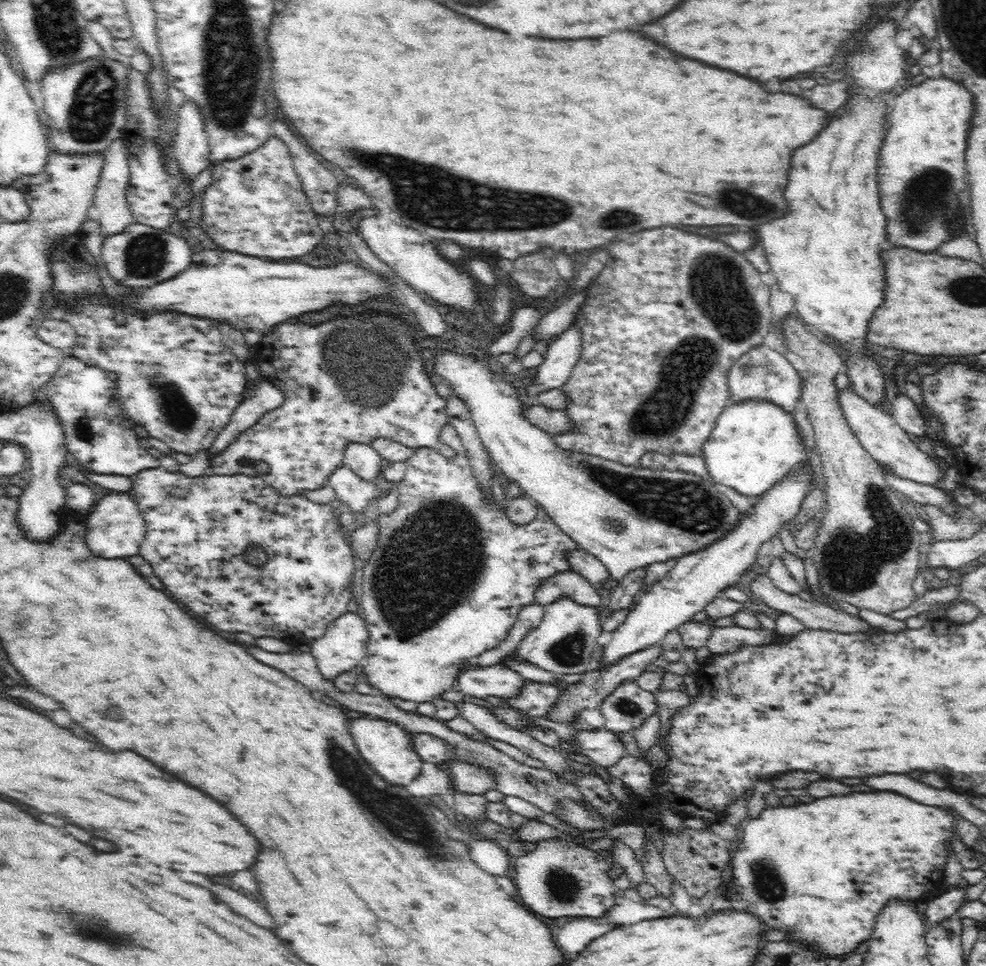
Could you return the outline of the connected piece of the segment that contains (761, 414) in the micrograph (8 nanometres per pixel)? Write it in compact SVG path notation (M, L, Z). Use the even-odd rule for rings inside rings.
M747 400L740 403L732 402L722 410L722 414L716 420L714 430L710 432L710 438L704 442L704 460L708 464L708 470L712 478L728 488L734 488L736 492L746 496L760 496L765 489L780 480L790 469L804 464L808 458L806 446L802 443L800 431L794 423L794 417L786 410L777 407L776 404L763 400Z

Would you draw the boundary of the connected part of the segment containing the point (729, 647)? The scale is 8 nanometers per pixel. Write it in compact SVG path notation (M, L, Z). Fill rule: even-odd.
M721 625L715 626L711 631L710 640L706 642L707 650L712 654L728 654L738 650L740 646L749 644L750 646L764 646L772 644L776 640L777 632L762 629L742 629L734 627L722 628Z

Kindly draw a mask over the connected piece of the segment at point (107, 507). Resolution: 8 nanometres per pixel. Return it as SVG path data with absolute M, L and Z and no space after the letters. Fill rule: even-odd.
M126 492L104 496L94 512L87 516L87 533L85 536L86 544L96 557L136 557L139 556L140 544L144 542L144 517L139 511L139 505L134 497L128 496Z

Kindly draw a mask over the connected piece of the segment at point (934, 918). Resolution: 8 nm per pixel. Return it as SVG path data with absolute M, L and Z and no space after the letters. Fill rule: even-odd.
M943 886L943 895L934 897L931 900L924 900L927 903L924 916L927 919L927 924L936 926L940 922L944 922L946 918L956 918L960 920L963 918L958 915L958 908L962 906L962 902L965 901L966 894L964 890L952 887L951 889L947 886Z

